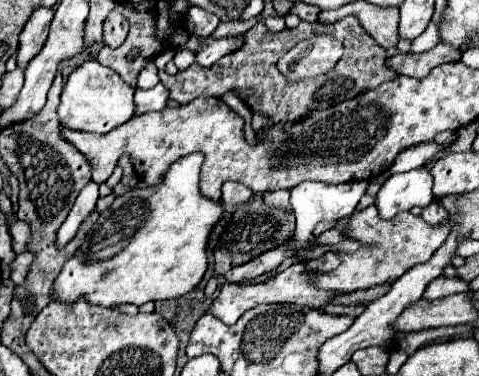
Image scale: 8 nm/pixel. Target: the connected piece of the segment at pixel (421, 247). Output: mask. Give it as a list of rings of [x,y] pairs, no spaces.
[[[369,206],[361,212],[353,212],[351,220],[345,224],[341,222],[331,222],[331,224],[317,224],[313,236],[321,236],[325,230],[339,230],[345,238],[361,242],[361,248],[355,252],[339,252],[341,264],[327,274],[317,274],[309,272],[311,278],[317,276],[317,288],[321,290],[331,290],[331,292],[355,292],[355,290],[367,290],[377,284],[393,284],[413,268],[415,264],[423,264],[427,258],[433,256],[433,252],[443,244],[443,240],[451,232],[451,216],[447,216],[445,224],[429,226],[421,216],[413,216],[411,212],[399,212],[399,216],[391,220],[383,220],[377,214],[375,206]]]

